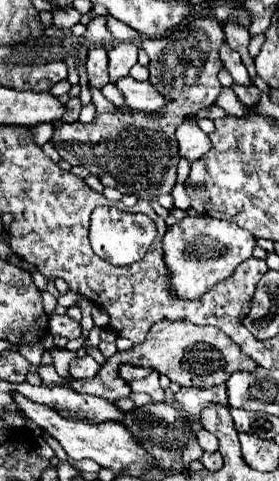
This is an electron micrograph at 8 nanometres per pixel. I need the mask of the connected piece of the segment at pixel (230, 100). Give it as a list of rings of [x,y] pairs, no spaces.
[[[222,88],[216,104],[218,104],[220,108],[224,108],[230,116],[238,116],[238,118],[240,118],[240,116],[248,116],[248,114],[250,114],[250,108],[240,102],[240,98],[234,94],[232,88]]]

